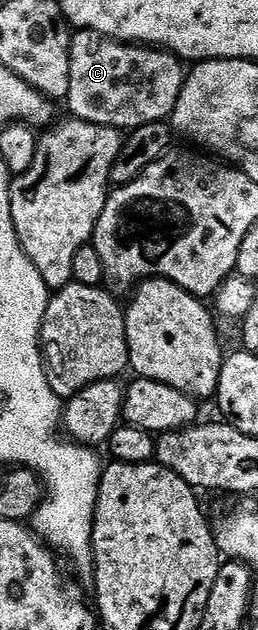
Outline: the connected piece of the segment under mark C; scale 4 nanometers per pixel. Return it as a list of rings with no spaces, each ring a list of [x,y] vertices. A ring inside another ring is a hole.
[[[78,29],[70,40],[70,84],[65,102],[70,103],[69,114],[75,119],[133,129],[169,120],[186,77],[183,60],[170,51],[120,43],[100,37],[96,31]]]

